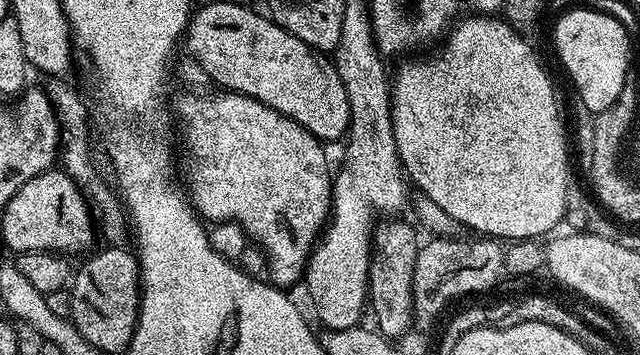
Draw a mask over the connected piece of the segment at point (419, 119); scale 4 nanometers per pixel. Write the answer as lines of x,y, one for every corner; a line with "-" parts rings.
464,16
459,19
451,27
450,33
443,39
441,48
437,54
432,54
429,58
416,58
411,60
404,60
400,66
400,71
394,74
394,77
390,82
390,89
392,91
392,123
394,124
394,140
396,141
396,147
398,148
398,156
400,157
400,164
404,167
404,173
410,179
411,185
420,189
419,193
425,198
434,200
434,204
438,204
438,208
442,208
442,212
450,212
450,216
454,216
454,220
459,222
461,227
467,228
468,226
477,235
487,236
493,240
519,240
521,238
531,238
533,240
539,239
539,234
544,234
547,230
552,230
556,225
561,225
564,222
564,209
566,208
566,188
570,181
570,175
568,175
568,134
564,131
564,118
560,115
560,106
556,103
556,90
552,87
552,82
548,79
548,74
544,71
542,63
536,59
536,54
532,51
532,46
525,35
519,34
518,31
513,28
509,22
504,21
503,17
496,16

